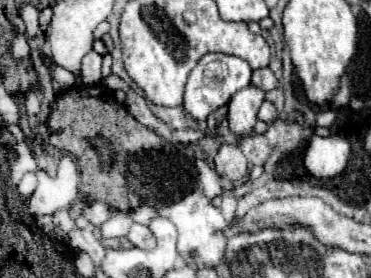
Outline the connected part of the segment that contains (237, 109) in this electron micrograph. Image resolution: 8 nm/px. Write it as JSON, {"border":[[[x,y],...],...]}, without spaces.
{"border":[[[248,84],[246,88],[238,90],[230,104],[228,104],[228,120],[230,128],[236,132],[236,136],[246,136],[254,124],[260,104],[266,100],[266,92],[254,84]]]}

